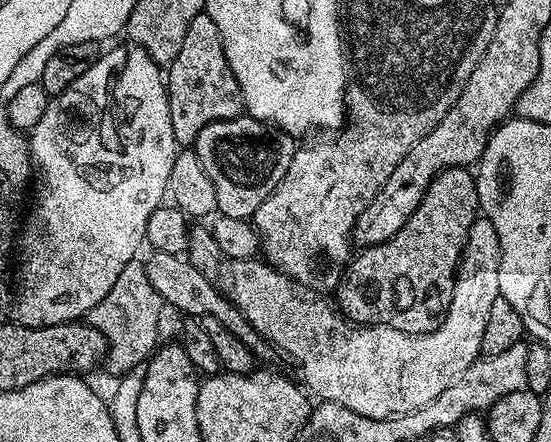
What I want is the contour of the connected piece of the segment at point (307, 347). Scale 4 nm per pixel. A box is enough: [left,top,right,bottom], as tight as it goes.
[221,218,501,419]

